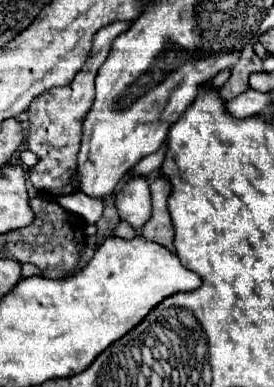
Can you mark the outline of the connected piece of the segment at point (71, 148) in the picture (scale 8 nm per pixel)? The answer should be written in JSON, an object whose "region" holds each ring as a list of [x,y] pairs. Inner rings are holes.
{"region":[[[112,22],[106,28],[100,28],[94,36],[90,56],[86,58],[84,68],[74,76],[74,82],[64,88],[52,88],[30,104],[26,112],[28,114],[26,148],[38,156],[38,164],[32,166],[28,174],[38,192],[44,192],[50,196],[64,196],[64,194],[72,194],[78,190],[76,154],[80,148],[82,120],[94,102],[94,78],[112,48],[112,40],[120,32],[126,32],[128,28],[130,28],[130,22]]]}

